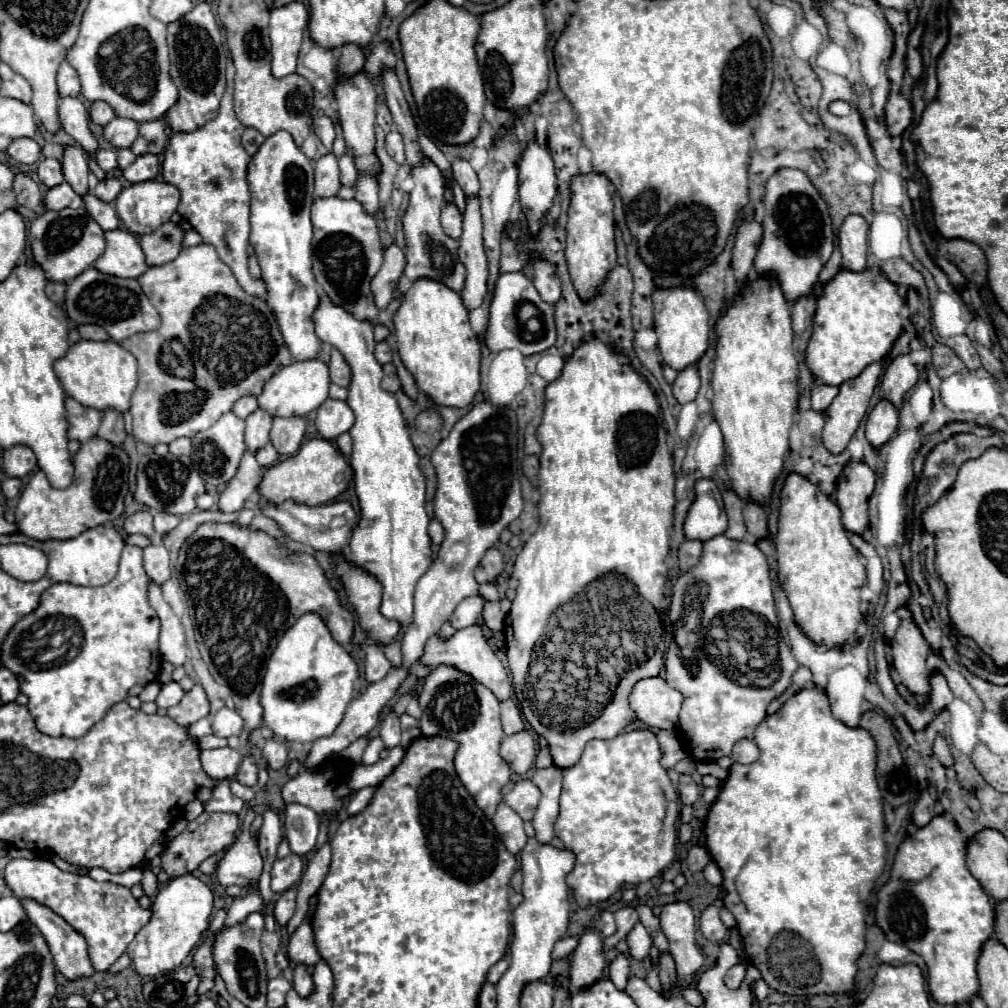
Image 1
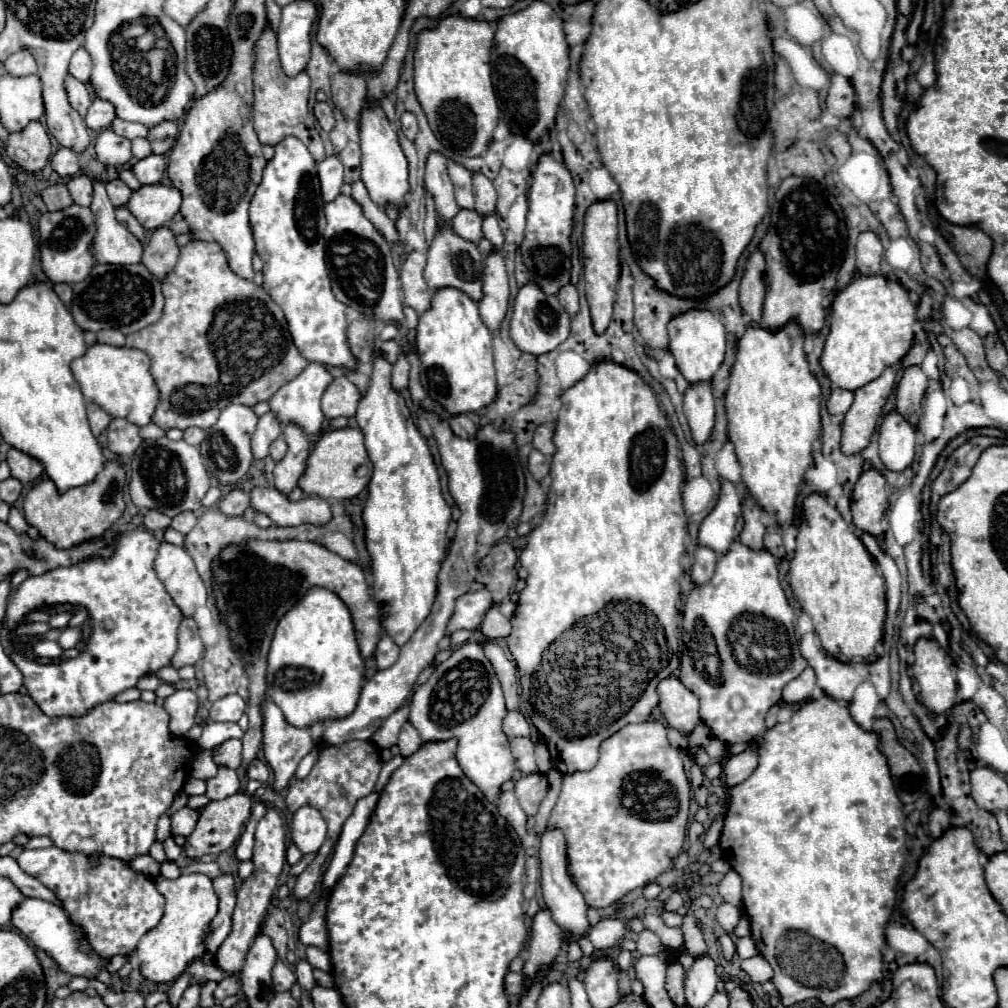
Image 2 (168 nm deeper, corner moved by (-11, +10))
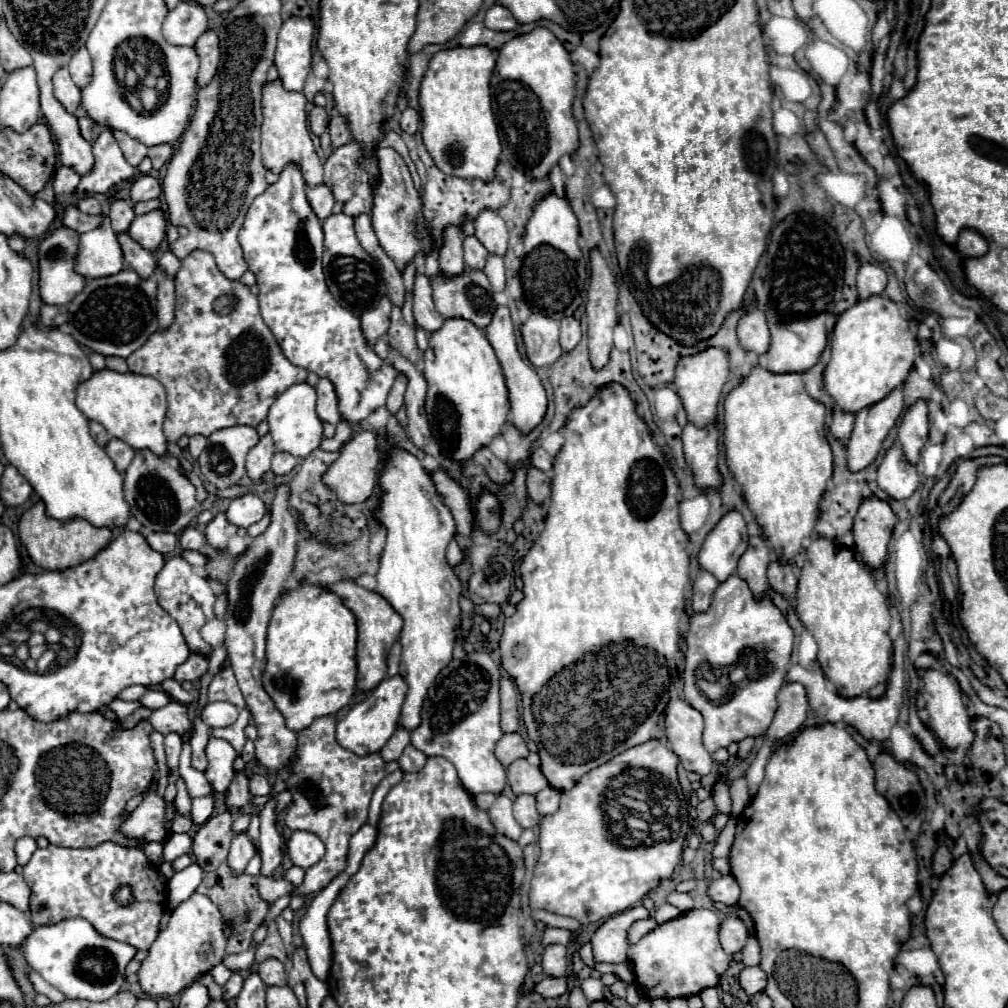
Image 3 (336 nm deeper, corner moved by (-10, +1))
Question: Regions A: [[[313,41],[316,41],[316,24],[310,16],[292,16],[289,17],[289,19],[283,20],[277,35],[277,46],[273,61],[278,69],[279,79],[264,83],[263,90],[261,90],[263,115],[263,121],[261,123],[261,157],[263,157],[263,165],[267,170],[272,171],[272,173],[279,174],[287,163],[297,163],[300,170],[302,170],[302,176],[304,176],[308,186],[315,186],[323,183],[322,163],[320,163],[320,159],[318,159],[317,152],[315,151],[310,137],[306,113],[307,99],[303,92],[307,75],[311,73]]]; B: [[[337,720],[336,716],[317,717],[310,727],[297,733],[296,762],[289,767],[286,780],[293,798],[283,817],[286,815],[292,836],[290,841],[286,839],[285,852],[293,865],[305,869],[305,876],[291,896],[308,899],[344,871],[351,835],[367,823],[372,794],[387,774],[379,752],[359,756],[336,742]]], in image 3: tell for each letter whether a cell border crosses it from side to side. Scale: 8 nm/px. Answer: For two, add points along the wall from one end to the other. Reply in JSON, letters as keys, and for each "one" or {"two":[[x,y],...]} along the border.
{"A":{"two":[[279,77],[281,84],[287,90],[302,92]]},"B":{"two":[[290,832],[297,829],[309,830],[324,845],[324,854],[305,869]]}}

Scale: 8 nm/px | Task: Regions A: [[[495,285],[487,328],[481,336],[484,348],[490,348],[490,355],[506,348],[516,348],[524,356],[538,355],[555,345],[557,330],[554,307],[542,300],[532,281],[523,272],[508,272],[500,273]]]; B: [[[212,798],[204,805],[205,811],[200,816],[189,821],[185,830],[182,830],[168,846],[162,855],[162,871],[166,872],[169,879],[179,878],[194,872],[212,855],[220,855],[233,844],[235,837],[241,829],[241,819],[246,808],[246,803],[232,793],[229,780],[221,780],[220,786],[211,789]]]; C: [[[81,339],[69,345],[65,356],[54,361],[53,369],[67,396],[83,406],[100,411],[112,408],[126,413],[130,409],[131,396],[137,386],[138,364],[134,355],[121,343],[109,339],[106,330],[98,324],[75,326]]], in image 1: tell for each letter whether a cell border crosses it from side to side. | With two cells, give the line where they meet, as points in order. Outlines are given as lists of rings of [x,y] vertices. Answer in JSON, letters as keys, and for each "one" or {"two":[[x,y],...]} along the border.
{"A":"one","B":{"two":[[205,811],[238,813],[241,816]]},"C":{"two":[[81,339],[95,339],[109,339]]}}

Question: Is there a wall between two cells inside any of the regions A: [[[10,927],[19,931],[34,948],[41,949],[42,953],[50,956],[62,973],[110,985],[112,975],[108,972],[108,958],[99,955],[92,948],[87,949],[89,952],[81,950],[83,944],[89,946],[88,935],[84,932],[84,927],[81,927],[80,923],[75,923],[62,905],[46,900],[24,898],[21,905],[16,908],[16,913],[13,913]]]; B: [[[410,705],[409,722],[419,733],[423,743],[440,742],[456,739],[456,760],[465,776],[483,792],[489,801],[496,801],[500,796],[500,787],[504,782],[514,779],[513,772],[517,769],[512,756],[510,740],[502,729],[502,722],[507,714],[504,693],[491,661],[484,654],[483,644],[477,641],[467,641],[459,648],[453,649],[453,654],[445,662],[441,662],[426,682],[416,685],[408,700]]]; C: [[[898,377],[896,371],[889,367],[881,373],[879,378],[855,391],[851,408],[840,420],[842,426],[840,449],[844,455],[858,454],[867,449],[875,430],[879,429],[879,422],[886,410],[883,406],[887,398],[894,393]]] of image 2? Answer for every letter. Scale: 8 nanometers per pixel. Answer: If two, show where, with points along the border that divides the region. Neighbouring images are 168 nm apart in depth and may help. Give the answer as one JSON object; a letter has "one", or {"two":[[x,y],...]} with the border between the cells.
{"A":"one","B":"one","C":"one"}

